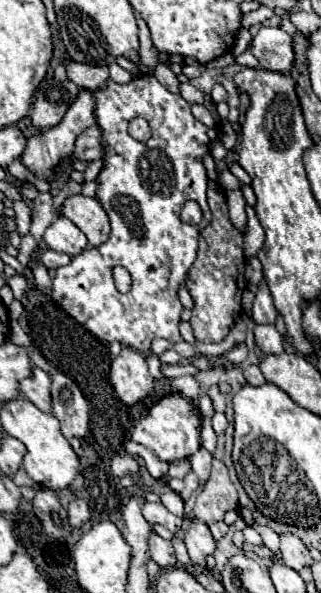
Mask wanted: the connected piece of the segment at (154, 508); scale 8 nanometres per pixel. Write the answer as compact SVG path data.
M143 500L143 508L141 508L145 520L153 526L153 524L163 524L167 526L171 532L179 532L181 524L183 524L183 518L179 516L173 516L161 502L147 502Z

